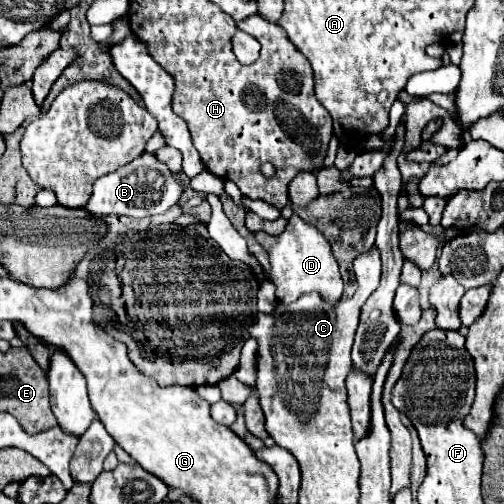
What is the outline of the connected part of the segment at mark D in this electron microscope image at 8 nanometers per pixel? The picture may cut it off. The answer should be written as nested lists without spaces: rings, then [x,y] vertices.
[[[293,215],[287,221],[287,227],[281,235],[267,235],[267,233],[255,233],[255,239],[263,245],[263,249],[269,255],[271,275],[269,281],[275,285],[275,297],[279,303],[295,301],[299,295],[317,291],[323,301],[333,303],[341,299],[343,295],[343,281],[339,273],[339,265],[331,253],[329,241],[315,229],[315,225],[307,225],[301,221],[299,215]]]

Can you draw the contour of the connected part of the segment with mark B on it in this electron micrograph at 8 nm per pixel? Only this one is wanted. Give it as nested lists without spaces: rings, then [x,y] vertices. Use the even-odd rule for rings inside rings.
[[[143,153],[121,169],[97,179],[93,185],[93,195],[87,201],[85,209],[91,215],[129,215],[129,217],[153,217],[165,213],[173,205],[181,201],[185,193],[183,183],[169,171],[165,163],[161,163],[155,155]]]

